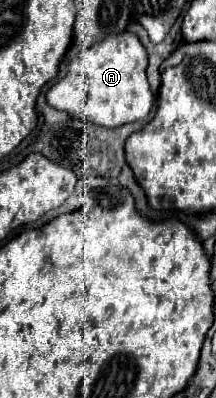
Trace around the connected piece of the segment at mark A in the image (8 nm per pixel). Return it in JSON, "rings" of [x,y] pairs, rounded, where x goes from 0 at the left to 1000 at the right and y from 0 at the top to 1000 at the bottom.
{"rings":[[[606,80],[495,90],[486,101],[412,116],[329,161],[310,186],[218,226],[218,256],[329,294],[412,302],[486,322],[542,322],[690,291],[708,236],[671,196],[681,131]]]}

